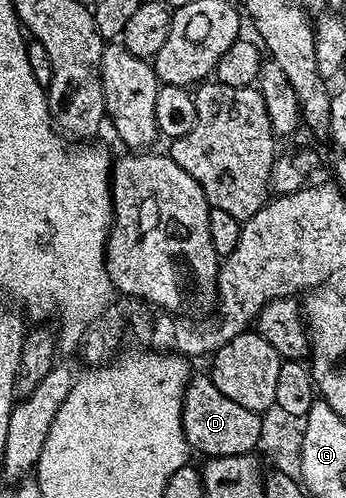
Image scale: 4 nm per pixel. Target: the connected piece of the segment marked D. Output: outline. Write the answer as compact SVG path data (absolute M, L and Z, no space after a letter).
M192 376L183 396L183 430L188 446L204 458L232 457L233 455L251 455L260 448L261 423L260 414L233 403L233 399L221 395L211 382L210 376Z

